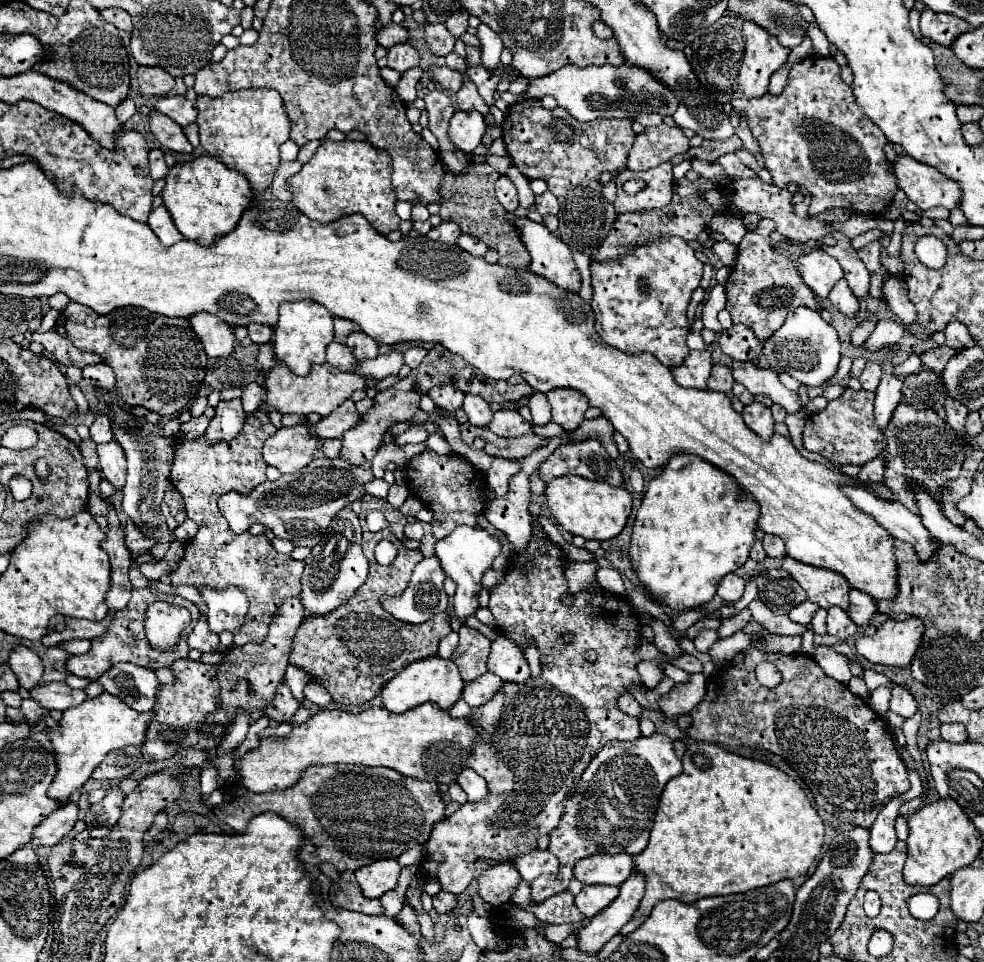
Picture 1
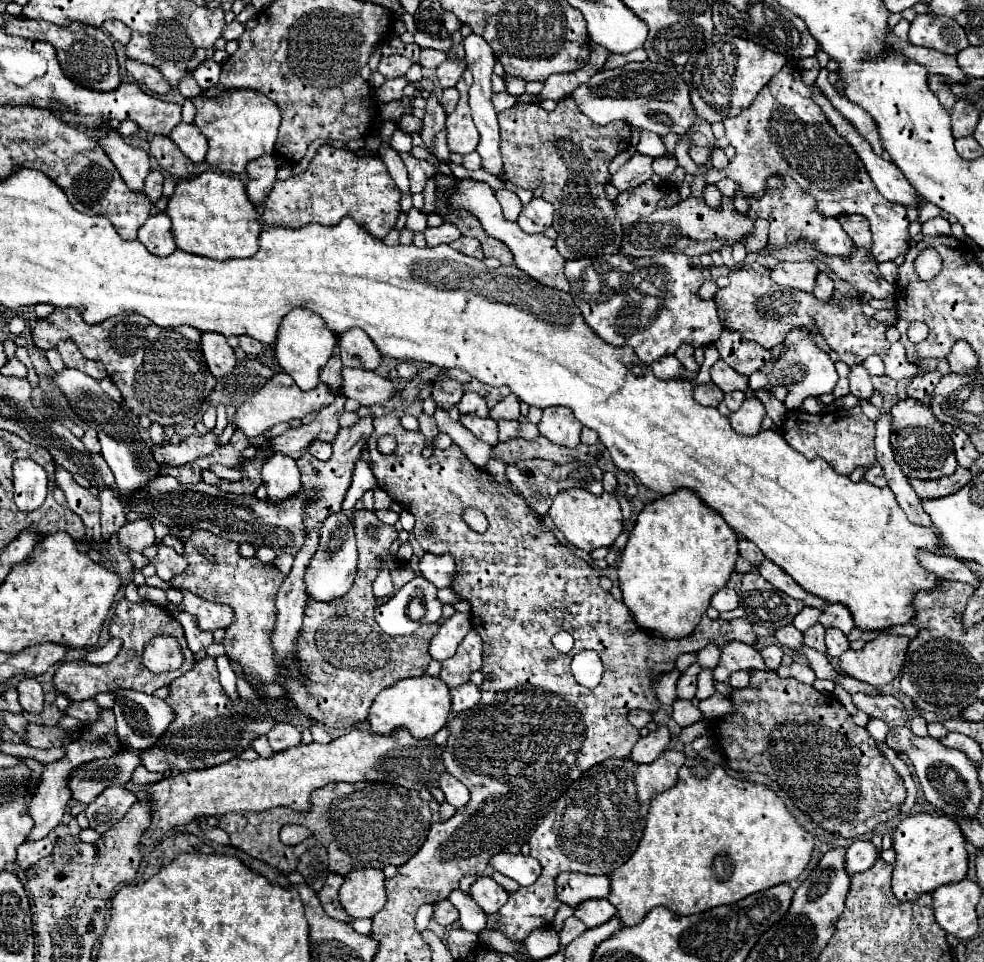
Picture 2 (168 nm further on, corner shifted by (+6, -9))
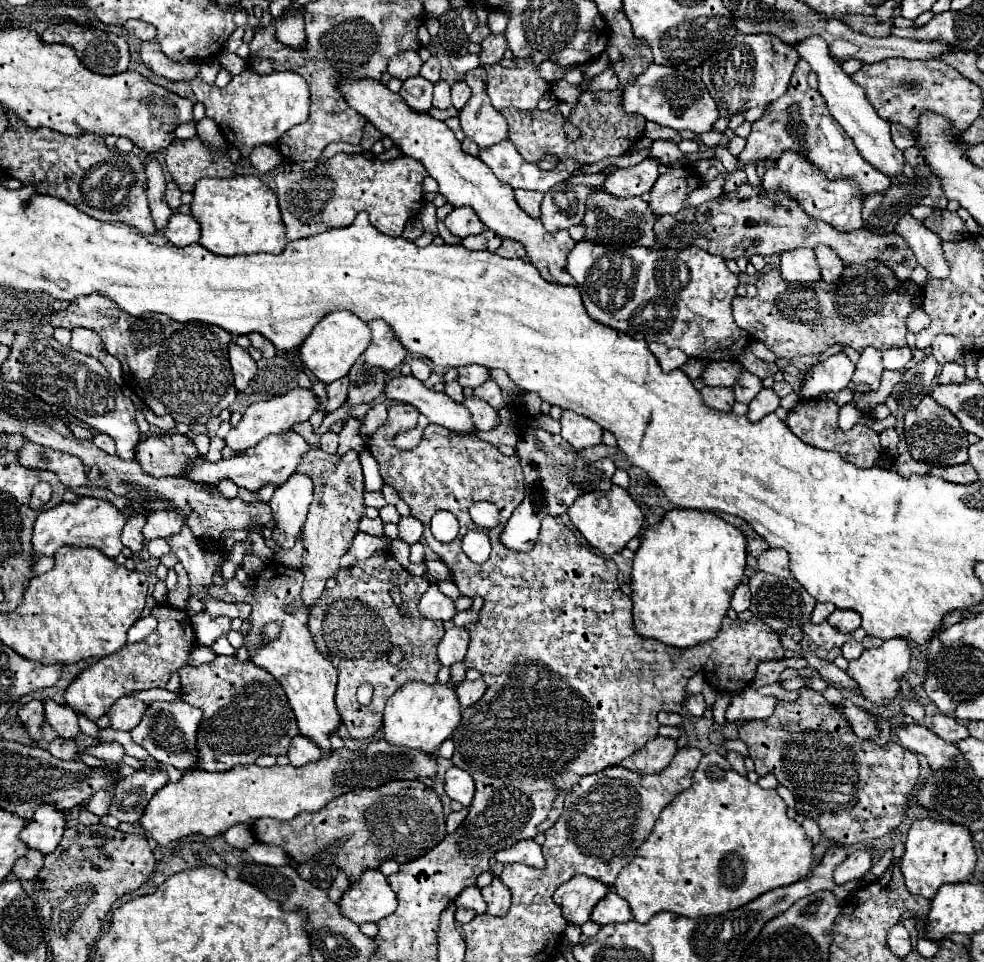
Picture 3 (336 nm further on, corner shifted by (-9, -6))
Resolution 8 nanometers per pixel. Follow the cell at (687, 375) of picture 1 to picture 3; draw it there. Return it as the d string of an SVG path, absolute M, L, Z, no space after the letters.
M652 342L652 344L648 344L648 348L650 348L650 352L656 356L656 360L660 362L660 366L662 366L664 372L676 370L676 368L680 368L682 364L686 364L686 360L688 360L688 356L684 356L684 352L680 352L680 350L676 350L676 348L670 348L670 350L668 350L664 344Z

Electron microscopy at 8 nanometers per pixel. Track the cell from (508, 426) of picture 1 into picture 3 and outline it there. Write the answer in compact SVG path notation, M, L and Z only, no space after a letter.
M466 396L464 398L464 406L470 410L470 414L474 416L476 420L476 428L478 430L492 430L498 426L500 418L498 418L498 412L490 408L490 404L484 404L484 400L476 398L476 396Z

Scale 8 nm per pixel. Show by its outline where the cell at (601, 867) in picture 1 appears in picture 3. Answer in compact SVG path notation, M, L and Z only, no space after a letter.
M574 876L554 892L554 902L562 908L562 916L568 924L582 926L590 918L598 900L602 900L608 892L610 888L604 888L598 880Z

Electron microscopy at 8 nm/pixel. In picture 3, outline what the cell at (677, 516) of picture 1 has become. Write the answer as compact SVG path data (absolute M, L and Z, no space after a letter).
M670 510L662 522L650 526L642 534L642 544L636 550L632 566L632 620L640 636L658 640L676 648L692 648L696 644L716 638L722 618L730 608L730 598L736 586L744 578L746 568L746 540L744 534L718 518L712 512L702 510Z

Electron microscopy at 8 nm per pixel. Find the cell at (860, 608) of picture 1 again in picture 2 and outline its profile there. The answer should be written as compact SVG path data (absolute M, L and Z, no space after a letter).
M833 603L833 605L829 605L829 607L821 613L819 623L821 623L823 627L835 627L835 629L843 631L845 635L849 635L851 629L855 627L853 615L851 615L851 611L847 611L847 607L845 607L843 603Z

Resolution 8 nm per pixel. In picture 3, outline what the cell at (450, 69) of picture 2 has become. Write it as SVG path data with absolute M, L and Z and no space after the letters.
M504 32L486 36L484 42L482 42L482 52L480 52L482 64L496 64L496 62L500 62L506 48L508 48L508 42L504 38Z

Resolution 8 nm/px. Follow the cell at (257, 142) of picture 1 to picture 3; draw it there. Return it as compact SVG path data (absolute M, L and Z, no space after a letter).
M246 68L242 74L234 76L226 88L206 84L200 74L196 74L196 78L190 82L190 88L196 100L206 106L206 116L220 126L228 146L238 148L242 158L248 158L250 150L258 144L276 144L286 130L306 122L310 110L308 84L296 72L258 74Z

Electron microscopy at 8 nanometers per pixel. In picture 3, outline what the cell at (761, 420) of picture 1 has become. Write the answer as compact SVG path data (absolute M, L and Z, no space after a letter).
M762 388L762 390L756 394L756 398L748 404L748 414L746 414L746 416L748 416L750 422L758 422L758 420L762 420L766 414L774 412L778 406L780 406L778 394L776 394L772 388Z

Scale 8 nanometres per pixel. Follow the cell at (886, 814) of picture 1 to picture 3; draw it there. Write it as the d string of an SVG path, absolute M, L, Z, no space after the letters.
M856 850L842 864L836 866L834 882L840 886L840 884L846 884L850 880L860 880L868 872L870 864L872 864L870 852L868 850Z

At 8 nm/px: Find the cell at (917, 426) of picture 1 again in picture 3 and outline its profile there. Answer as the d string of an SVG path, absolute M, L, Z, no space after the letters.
M924 396L924 400L906 412L904 416L904 436L910 448L910 454L924 464L940 464L940 466L956 466L968 460L968 440L960 420L944 406L936 404L932 396Z

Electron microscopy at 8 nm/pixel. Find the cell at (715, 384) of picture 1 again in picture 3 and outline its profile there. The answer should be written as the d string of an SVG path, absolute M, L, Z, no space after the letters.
M704 386L700 390L700 394L702 394L704 402L708 402L712 408L722 410L722 412L732 410L732 404L736 402L732 388L710 388L710 386Z

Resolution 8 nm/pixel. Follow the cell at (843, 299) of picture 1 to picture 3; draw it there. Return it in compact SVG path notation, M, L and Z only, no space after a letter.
M818 246L814 252L816 252L816 262L820 266L822 280L824 282L836 282L842 274L842 268L844 268L838 254L828 246Z

